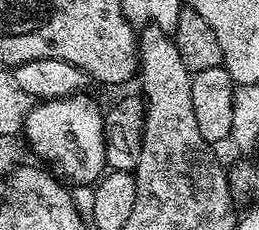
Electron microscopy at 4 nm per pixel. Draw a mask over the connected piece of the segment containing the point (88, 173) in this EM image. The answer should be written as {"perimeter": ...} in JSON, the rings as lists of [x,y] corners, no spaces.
{"perimeter":[[[78,92],[76,94],[69,95],[68,98],[46,98],[44,100],[38,101],[36,105],[34,105],[33,109],[29,111],[29,115],[27,116],[27,120],[25,121],[23,127],[24,141],[28,144],[28,147],[32,150],[32,153],[34,150],[34,152],[42,158],[38,159],[40,159],[42,163],[47,164],[48,169],[52,171],[52,173],[56,174],[58,178],[68,183],[70,187],[93,186],[94,184],[101,181],[107,170],[107,163],[105,160],[105,115],[103,113],[102,107],[97,107],[87,95],[88,93]]]}

